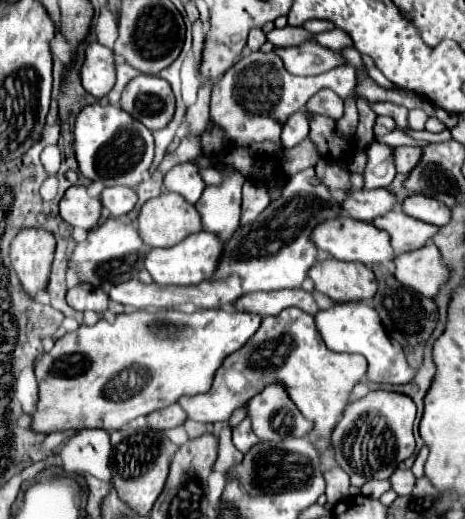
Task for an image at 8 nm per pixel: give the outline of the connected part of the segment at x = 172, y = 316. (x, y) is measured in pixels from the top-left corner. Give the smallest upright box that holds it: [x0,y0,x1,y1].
[31,308,261,434]

